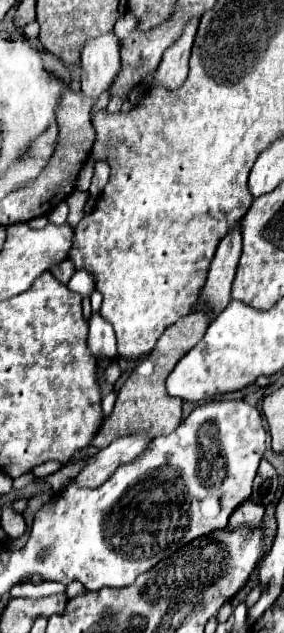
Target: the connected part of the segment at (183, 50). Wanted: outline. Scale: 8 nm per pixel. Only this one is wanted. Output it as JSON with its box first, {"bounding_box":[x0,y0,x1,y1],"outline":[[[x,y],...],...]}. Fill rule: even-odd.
{"bounding_box":[154,17,200,89],"outline":[[[192,17],[186,23],[182,35],[176,39],[176,43],[166,49],[166,55],[162,55],[162,61],[154,75],[154,85],[164,85],[168,89],[176,89],[178,85],[182,85],[186,81],[190,49],[192,49],[192,41],[194,41],[198,23],[200,23],[200,19]]]}

